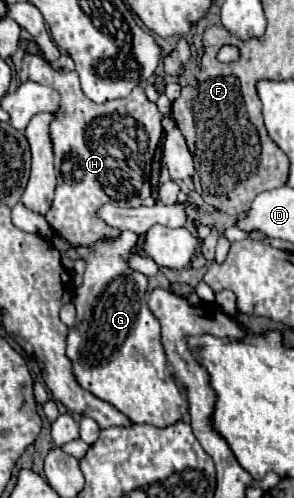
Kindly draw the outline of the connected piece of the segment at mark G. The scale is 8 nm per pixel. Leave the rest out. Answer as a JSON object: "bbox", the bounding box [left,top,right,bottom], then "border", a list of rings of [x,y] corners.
{"bbox":[68,230,188,428],"border":[[[124,230],[114,242],[98,242],[92,248],[74,248],[86,260],[86,272],[82,276],[82,286],[74,292],[76,306],[76,326],[68,332],[68,358],[74,366],[74,376],[80,386],[98,396],[100,400],[112,404],[122,414],[126,414],[134,424],[150,424],[158,428],[172,426],[174,422],[188,420],[188,400],[178,388],[176,378],[168,372],[166,352],[160,342],[160,326],[146,304],[148,280],[144,274],[130,270],[126,256],[136,246],[138,234]]]}

